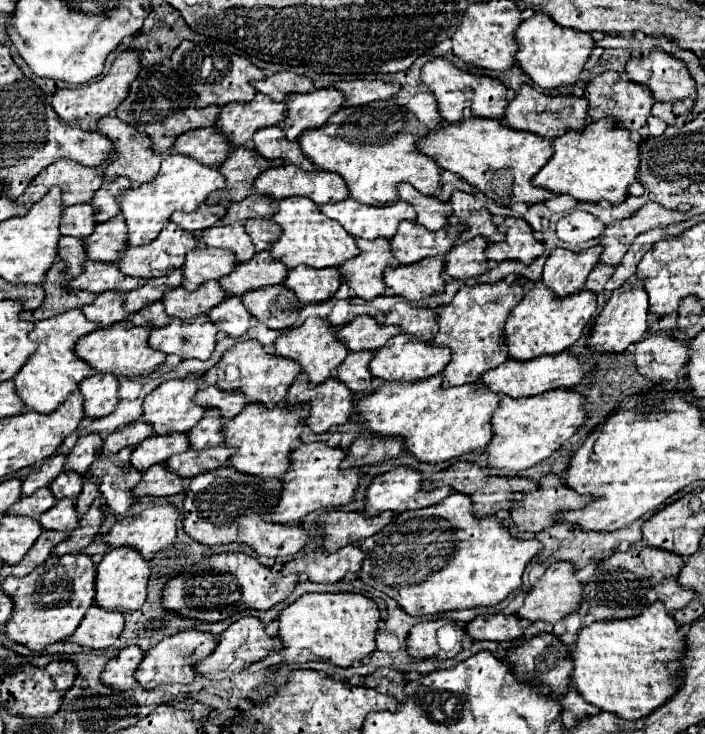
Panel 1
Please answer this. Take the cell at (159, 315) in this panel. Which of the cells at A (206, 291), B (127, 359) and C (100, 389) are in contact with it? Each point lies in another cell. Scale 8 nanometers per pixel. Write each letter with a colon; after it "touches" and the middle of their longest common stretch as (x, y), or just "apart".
A: touches (165, 310)
B: touches (140, 324)
C: apart

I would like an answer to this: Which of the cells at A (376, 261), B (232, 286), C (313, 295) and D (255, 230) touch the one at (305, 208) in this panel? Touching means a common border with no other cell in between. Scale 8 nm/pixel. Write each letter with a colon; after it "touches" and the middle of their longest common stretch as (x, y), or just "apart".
A: touches (355, 255)
B: touches (277, 259)
C: touches (313, 268)
D: touches (279, 232)

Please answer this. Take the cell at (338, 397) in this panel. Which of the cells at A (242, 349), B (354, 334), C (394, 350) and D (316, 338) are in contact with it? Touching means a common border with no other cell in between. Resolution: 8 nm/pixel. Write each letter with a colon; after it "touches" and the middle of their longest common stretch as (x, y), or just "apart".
A: touches (290, 386)
B: apart
C: apart
D: touches (315, 384)

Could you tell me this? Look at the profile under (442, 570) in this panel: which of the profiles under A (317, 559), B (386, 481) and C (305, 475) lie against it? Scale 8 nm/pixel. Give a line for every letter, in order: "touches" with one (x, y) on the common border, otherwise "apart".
A: touches (363, 558)
B: touches (424, 507)
C: apart

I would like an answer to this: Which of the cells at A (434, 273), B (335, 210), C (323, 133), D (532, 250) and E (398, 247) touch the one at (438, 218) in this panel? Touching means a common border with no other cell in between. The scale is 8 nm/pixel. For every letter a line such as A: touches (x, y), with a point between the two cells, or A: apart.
A: apart
B: touches (410, 205)
C: touches (414, 187)
D: apart
E: touches (430, 229)

